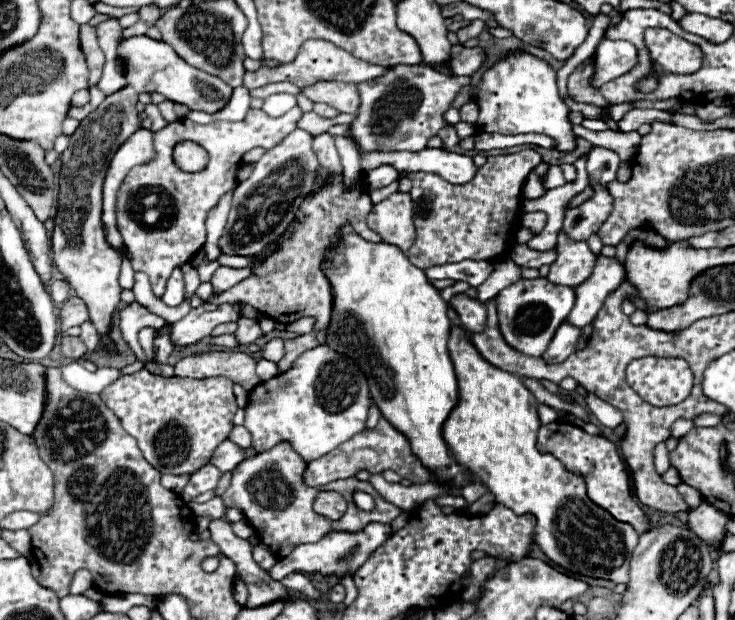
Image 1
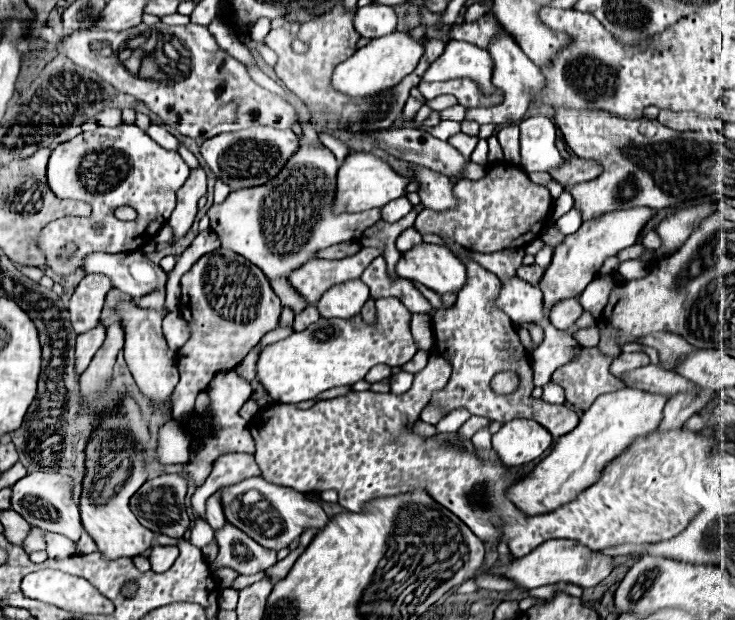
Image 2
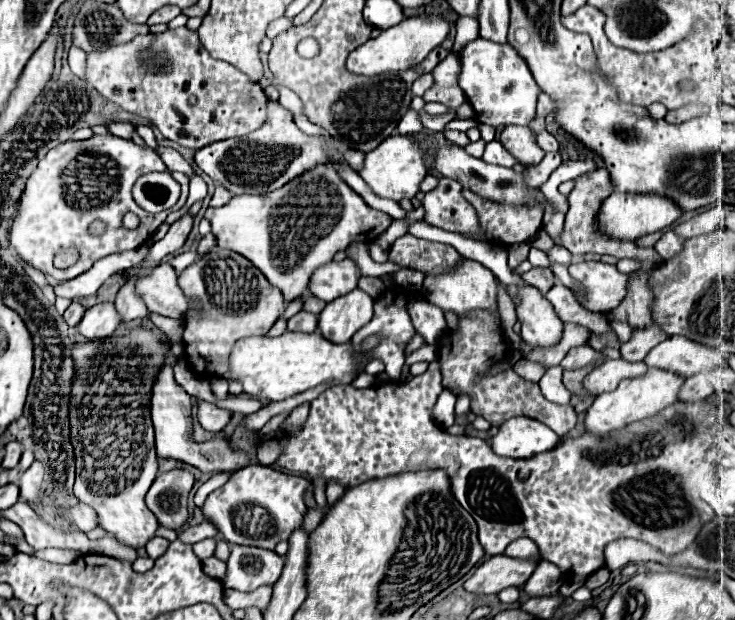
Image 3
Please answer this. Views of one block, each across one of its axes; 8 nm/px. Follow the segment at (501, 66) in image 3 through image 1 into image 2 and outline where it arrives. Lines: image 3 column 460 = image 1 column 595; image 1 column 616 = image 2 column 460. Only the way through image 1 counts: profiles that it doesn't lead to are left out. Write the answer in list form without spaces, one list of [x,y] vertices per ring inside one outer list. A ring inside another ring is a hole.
[[[450,40],[444,48],[444,54],[430,64],[422,80],[446,82],[454,78],[472,78],[484,92],[492,92],[492,58],[488,50],[464,40]]]

